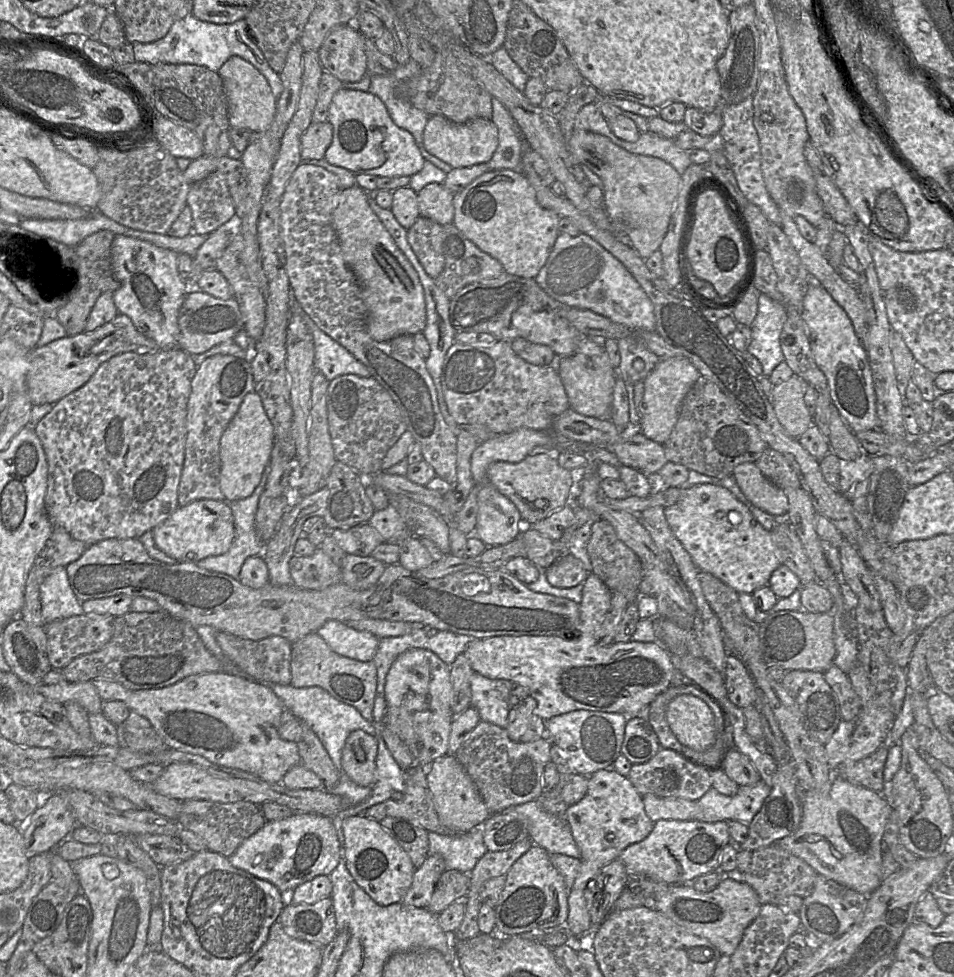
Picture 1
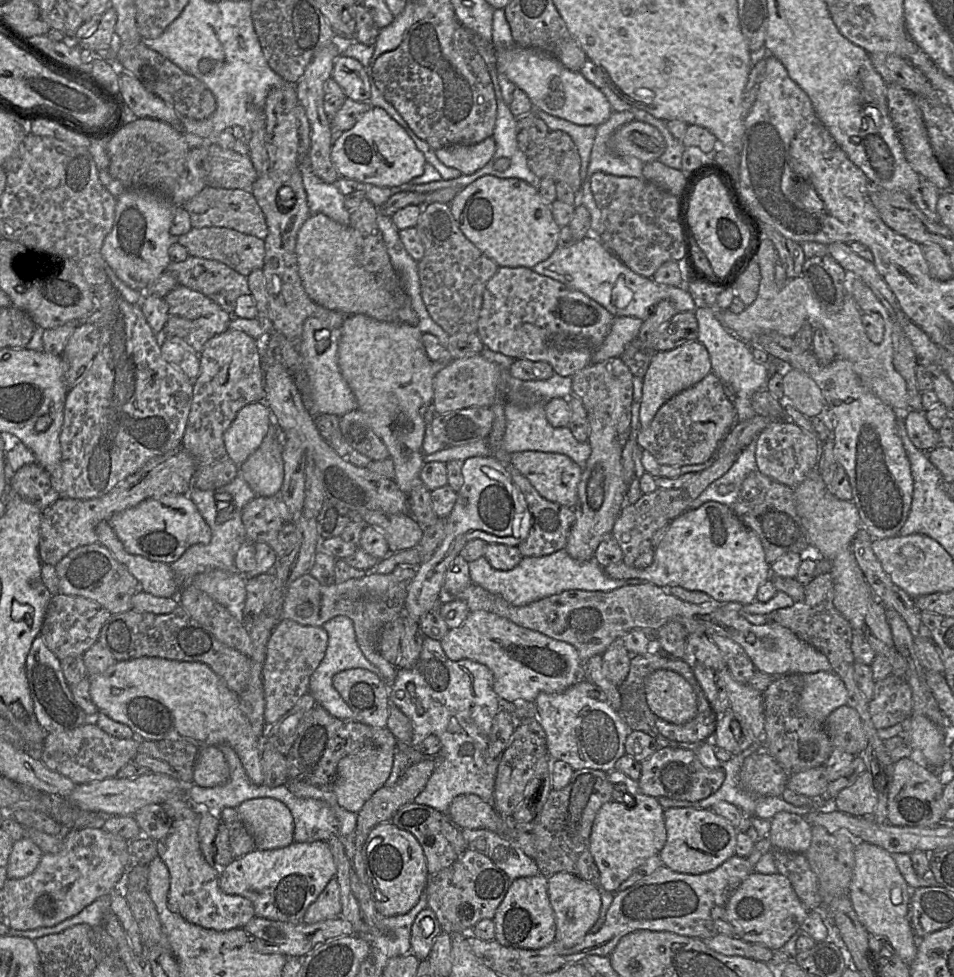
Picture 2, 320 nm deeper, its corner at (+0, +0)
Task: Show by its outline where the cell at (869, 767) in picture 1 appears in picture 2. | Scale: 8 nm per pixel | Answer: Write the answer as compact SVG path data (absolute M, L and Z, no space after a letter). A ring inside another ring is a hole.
M864 771L849 786L843 788L831 805L848 815L862 817L873 814L877 805L877 793L872 784L872 776Z

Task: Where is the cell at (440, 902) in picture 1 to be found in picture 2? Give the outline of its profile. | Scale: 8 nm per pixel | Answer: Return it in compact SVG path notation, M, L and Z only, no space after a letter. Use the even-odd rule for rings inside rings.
M429 907L416 916L411 929L411 952L420 961L428 959L434 939L442 932L436 914Z

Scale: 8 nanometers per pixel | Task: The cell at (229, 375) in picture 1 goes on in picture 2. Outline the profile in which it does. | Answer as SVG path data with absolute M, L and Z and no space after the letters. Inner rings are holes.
M228 328L206 342L199 352L200 370L194 381L192 406L182 440L182 446L195 459L193 487L200 490L216 491L230 483L238 473L238 465L230 458L224 444L224 433L245 405L265 401L262 369L262 341L257 341L247 333Z

